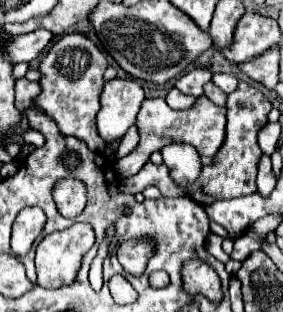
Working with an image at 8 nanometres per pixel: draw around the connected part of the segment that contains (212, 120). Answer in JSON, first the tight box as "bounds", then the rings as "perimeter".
{"bounds":[114,95,226,178],"perimeter":[[[204,95],[196,101],[194,107],[186,111],[170,109],[164,99],[146,99],[138,115],[138,129],[140,129],[138,147],[114,163],[114,170],[119,178],[136,175],[142,169],[142,165],[148,161],[148,157],[168,143],[190,143],[192,147],[196,147],[200,155],[212,157],[220,149],[226,137],[226,107],[212,105],[212,101],[208,101]]]}

